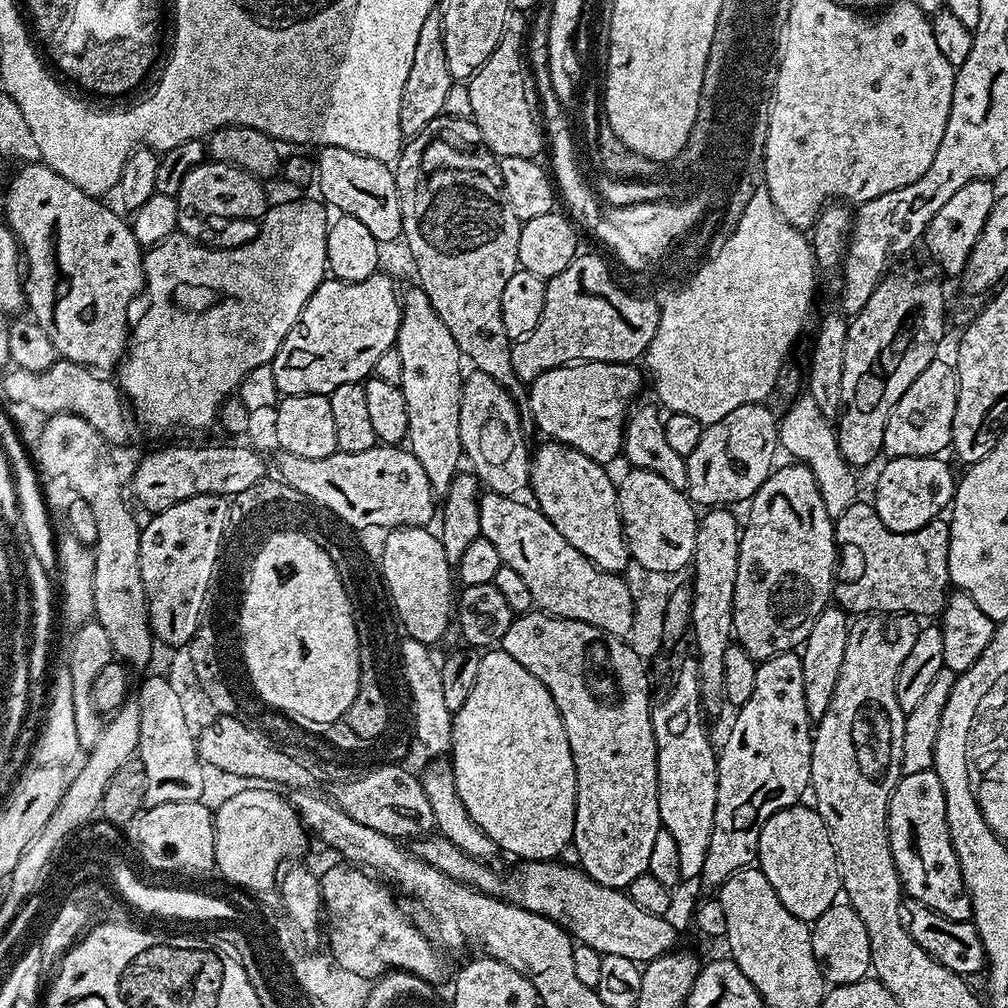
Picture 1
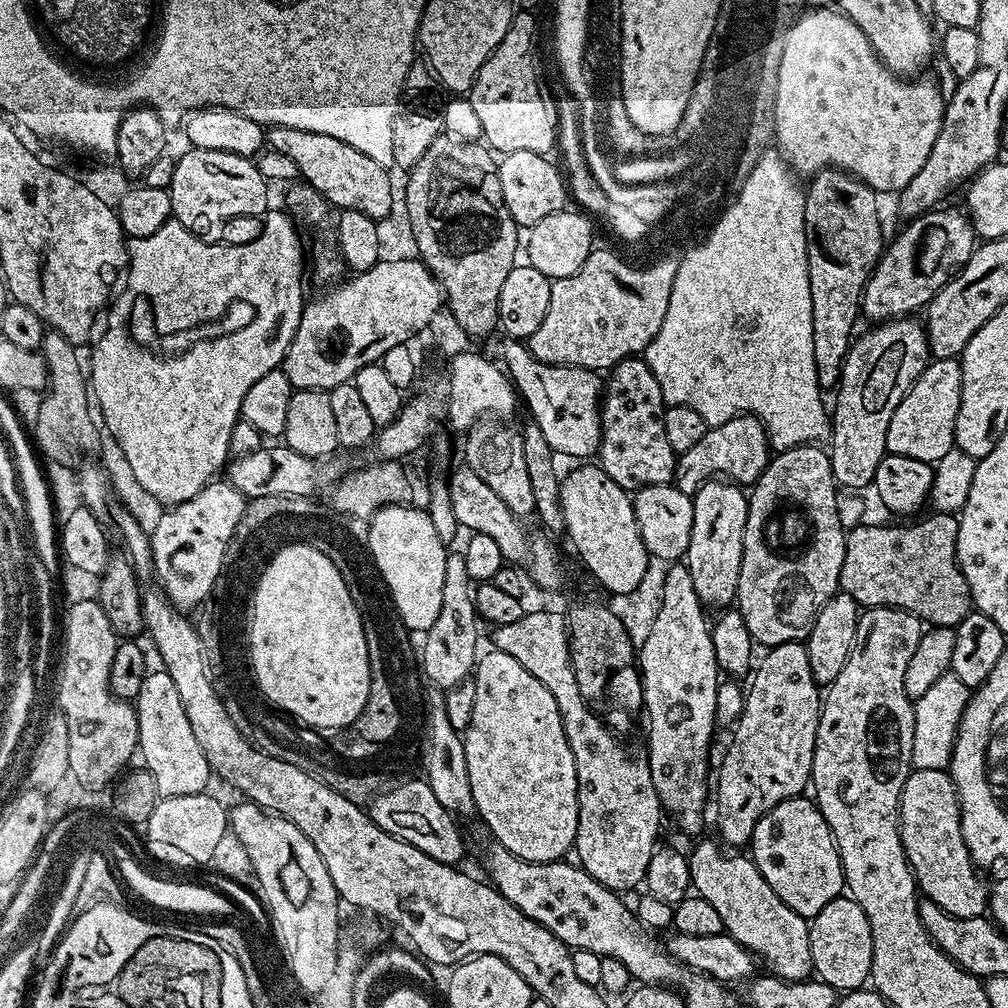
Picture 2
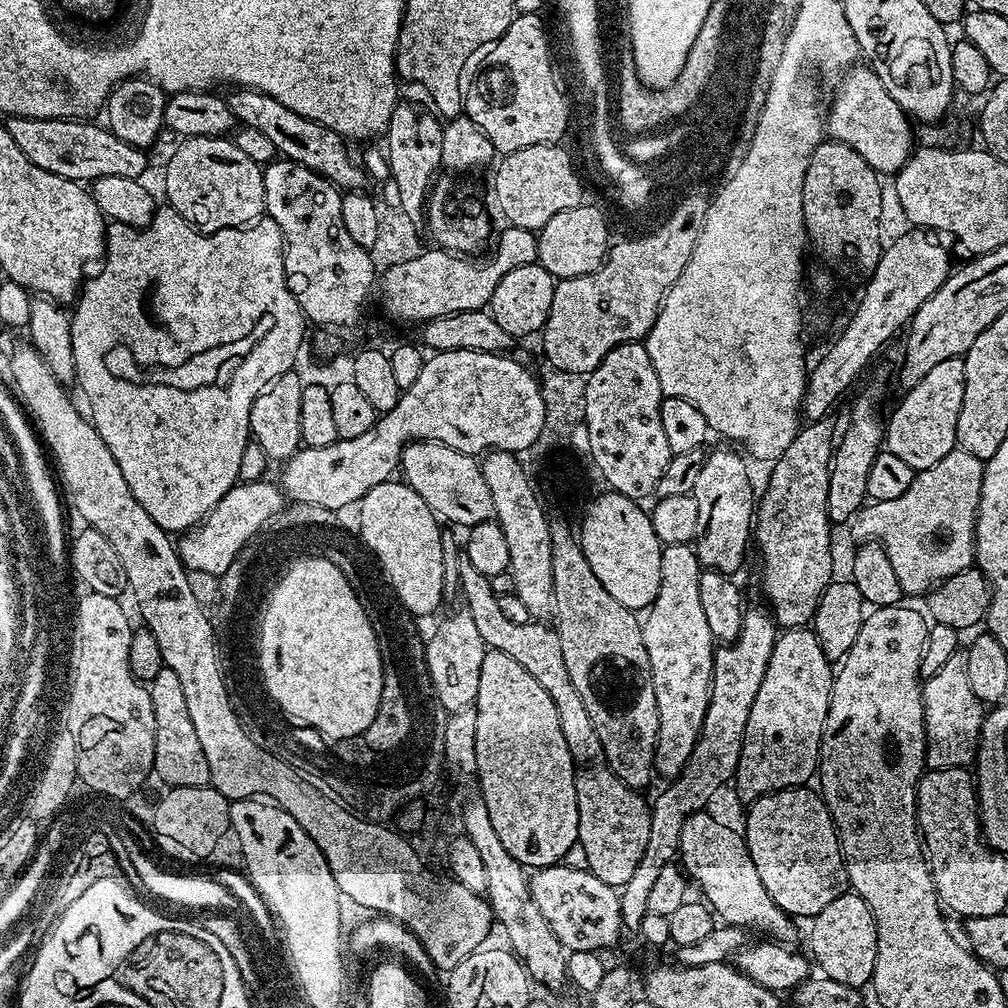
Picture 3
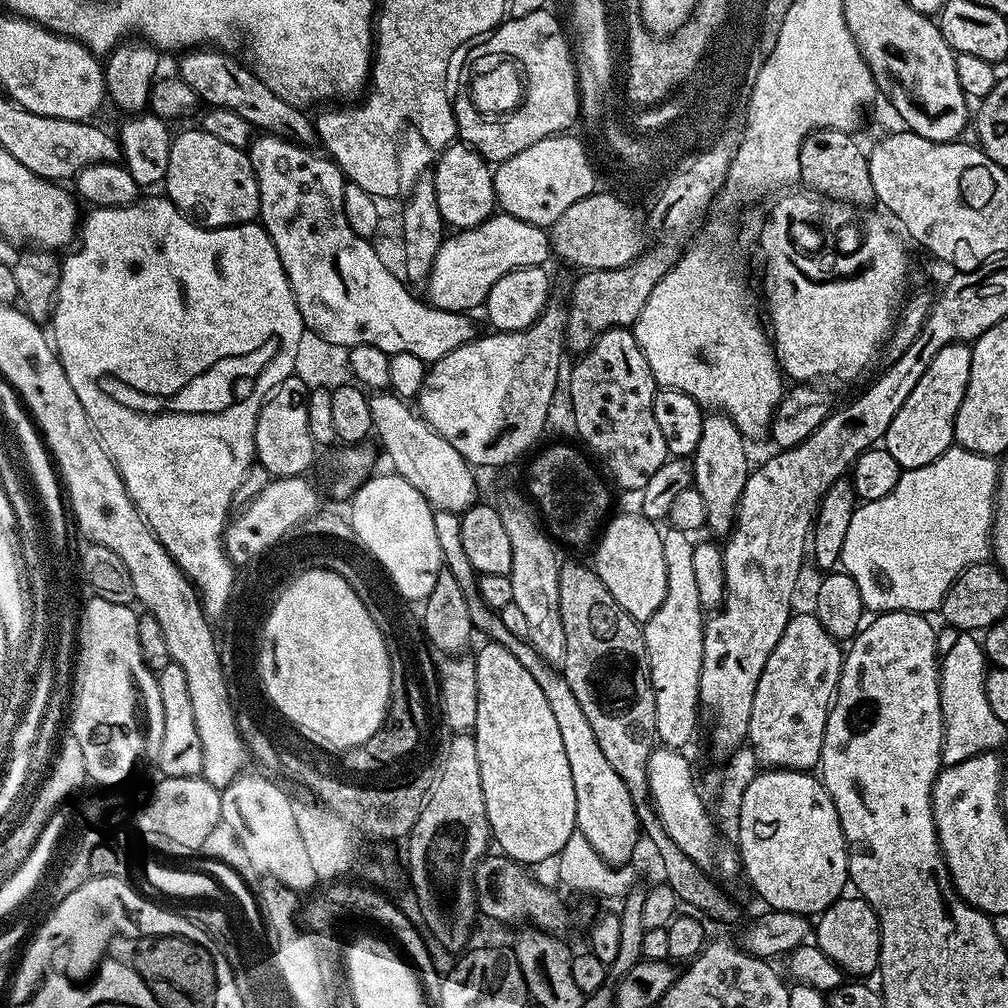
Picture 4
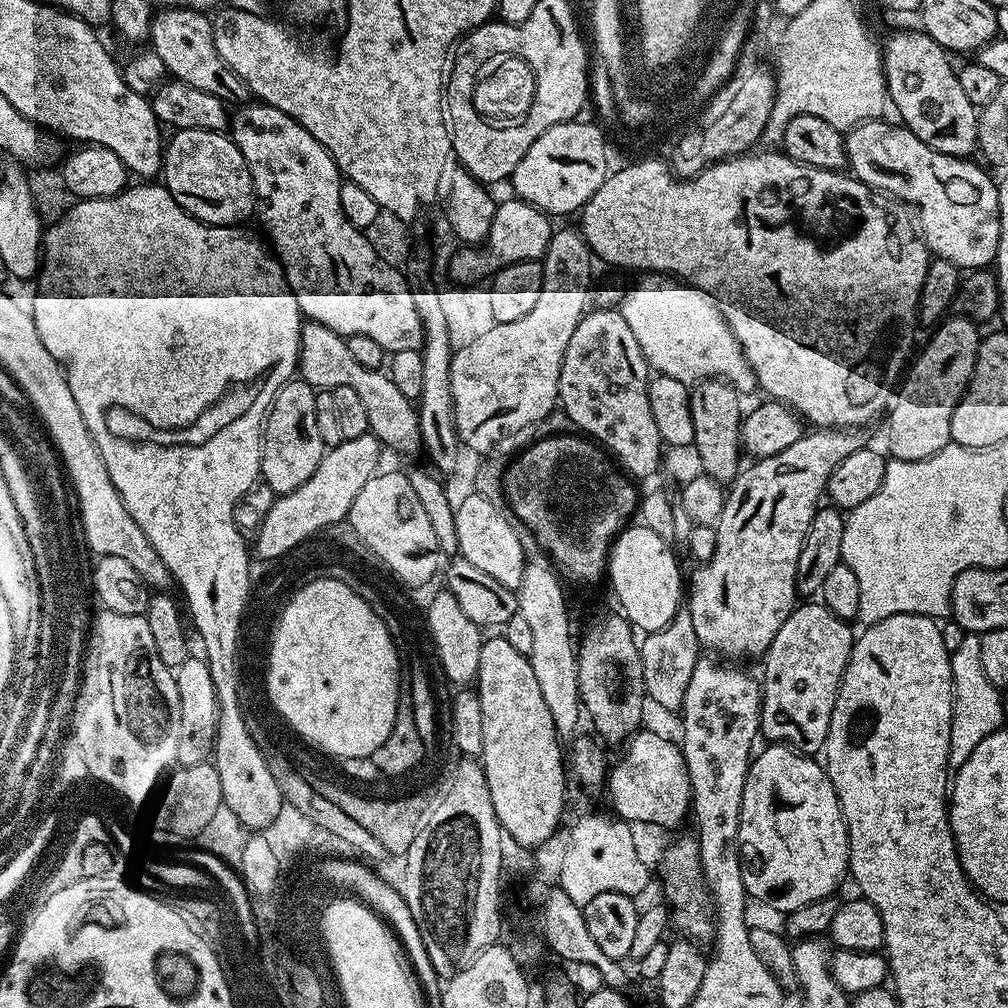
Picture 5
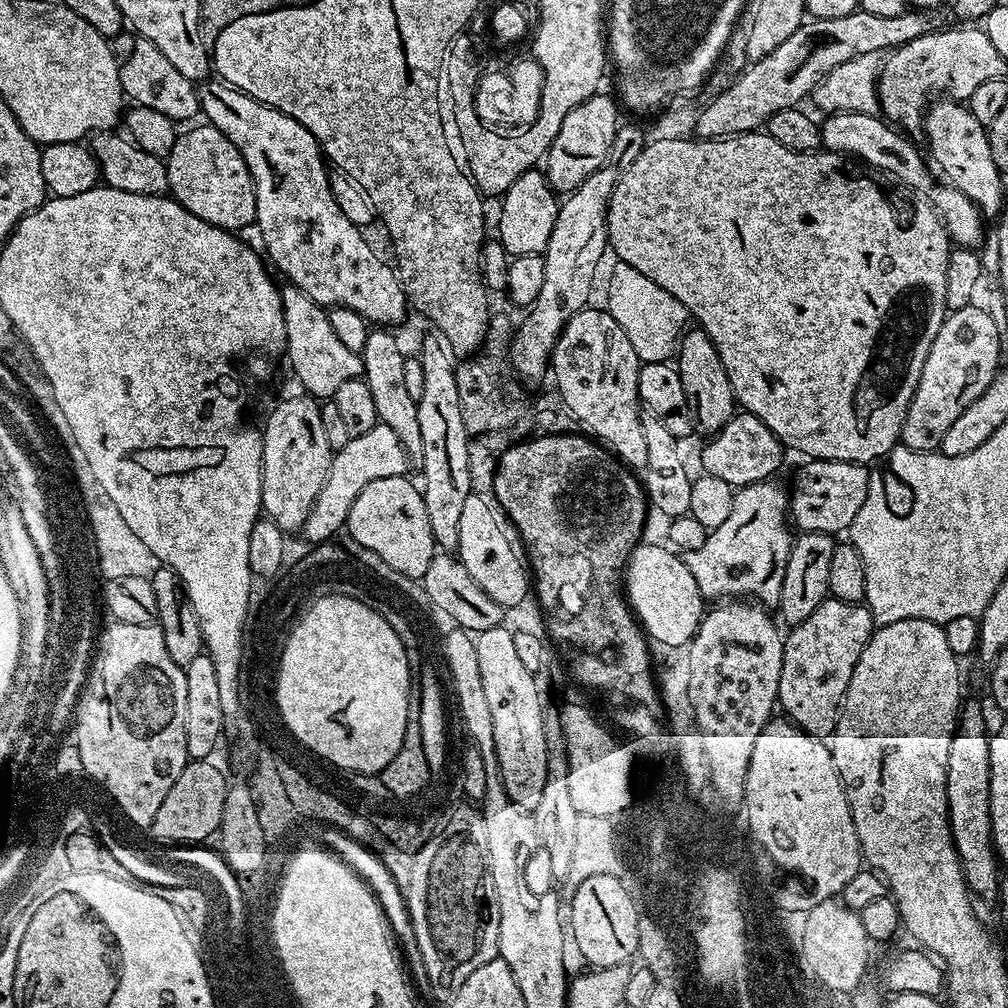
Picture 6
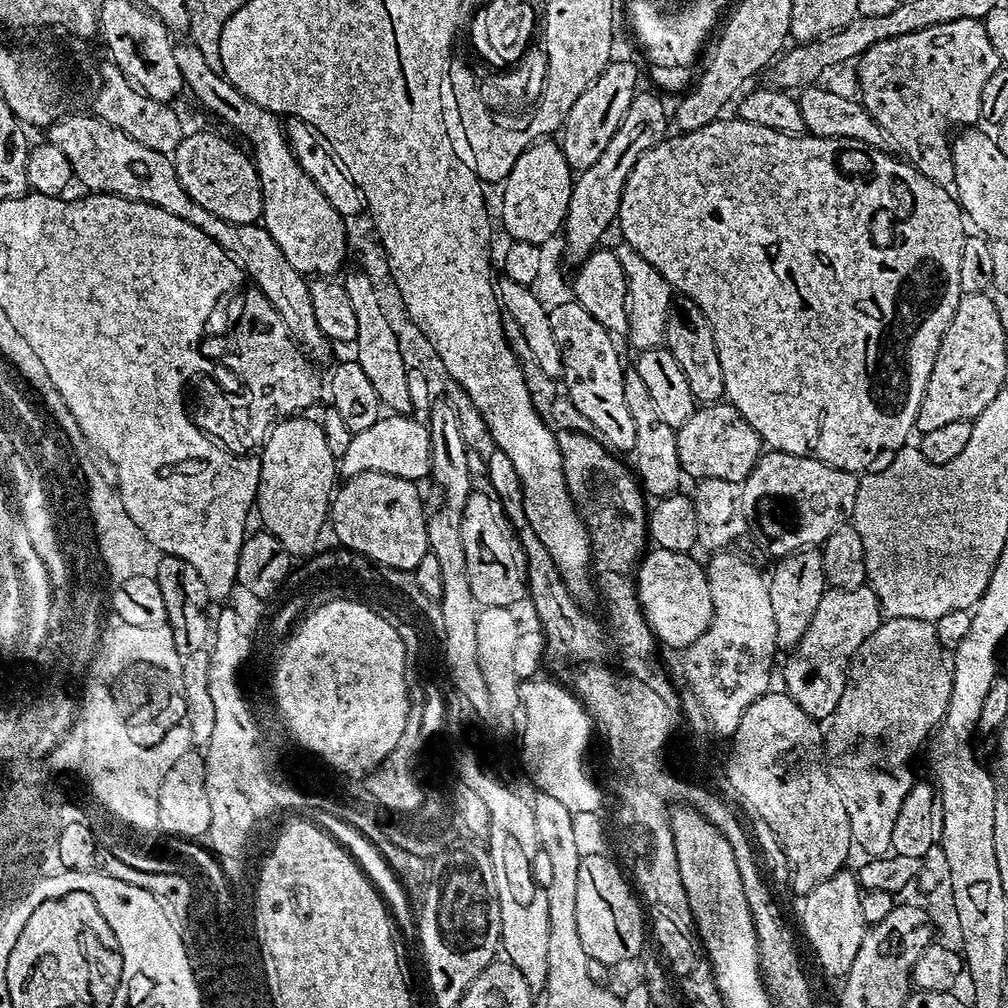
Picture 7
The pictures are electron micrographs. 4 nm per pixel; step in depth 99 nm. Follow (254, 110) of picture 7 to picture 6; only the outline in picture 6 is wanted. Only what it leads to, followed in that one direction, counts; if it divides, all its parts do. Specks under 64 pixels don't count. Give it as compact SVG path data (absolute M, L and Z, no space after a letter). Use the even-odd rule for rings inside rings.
M208 78L199 85L200 112L203 119L216 128L242 154L246 166L250 170L250 178L256 195L255 227L260 227L260 240L264 243L263 251L268 251L267 259L280 267L280 272L287 283L302 290L314 302L322 306L349 308L372 326L396 326L404 316L406 297L400 278L391 263L377 258L362 239L360 228L342 214L338 202L334 202L334 194L328 181L329 165L320 151L320 144L314 134L290 116L282 114L282 110L271 108L260 100L250 98L231 84L220 78Z

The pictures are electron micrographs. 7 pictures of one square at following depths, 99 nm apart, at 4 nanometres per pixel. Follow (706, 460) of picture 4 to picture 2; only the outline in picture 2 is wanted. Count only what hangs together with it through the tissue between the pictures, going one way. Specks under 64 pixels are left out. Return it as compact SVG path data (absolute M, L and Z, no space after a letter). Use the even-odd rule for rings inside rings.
M713 478L692 497L692 505L694 526L690 526L690 542L686 553L690 578L694 578L694 590L698 590L701 604L709 609L724 610L735 601L738 590L748 496L741 485L724 478Z

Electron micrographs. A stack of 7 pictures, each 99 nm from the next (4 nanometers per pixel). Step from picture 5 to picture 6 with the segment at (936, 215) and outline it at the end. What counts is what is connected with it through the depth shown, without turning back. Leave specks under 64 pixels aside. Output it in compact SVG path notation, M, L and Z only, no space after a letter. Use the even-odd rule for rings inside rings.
M833 112L825 115L823 119L820 124L820 143L825 149L851 154L873 169L884 174L891 174L901 184L907 184L908 187L917 190L927 190L926 195L936 207L936 212L944 223L944 228L948 231L953 245L976 246L981 243L986 233L986 225L983 224L985 221L982 219L979 206L966 194L951 186L929 190L932 180L928 177L928 168L924 165L919 150L903 136L905 135L903 131L897 130L879 115Z

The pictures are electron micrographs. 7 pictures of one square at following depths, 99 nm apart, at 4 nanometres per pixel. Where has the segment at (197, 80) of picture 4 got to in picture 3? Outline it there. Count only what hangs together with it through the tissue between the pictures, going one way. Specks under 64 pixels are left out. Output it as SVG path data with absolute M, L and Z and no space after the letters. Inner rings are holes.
M236 88L229 92L232 93L227 93L226 99L237 121L243 127L262 130L262 134L268 135L270 142L274 142L277 153L283 159L293 160L314 170L341 190L360 190L365 187L366 173L357 161L355 164L348 157L344 149L345 137L310 118L302 118L302 114L294 114L294 110L282 106L281 100L270 98L268 94L255 92L252 88Z

